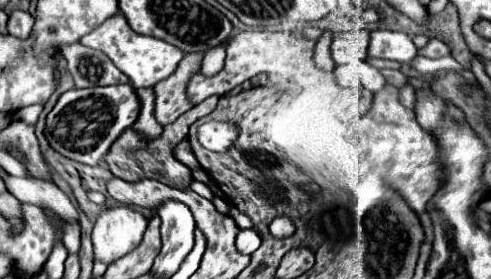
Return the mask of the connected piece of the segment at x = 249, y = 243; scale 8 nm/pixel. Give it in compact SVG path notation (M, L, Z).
M241 229L237 235L237 249L245 255L251 255L261 245L261 237L253 229Z

